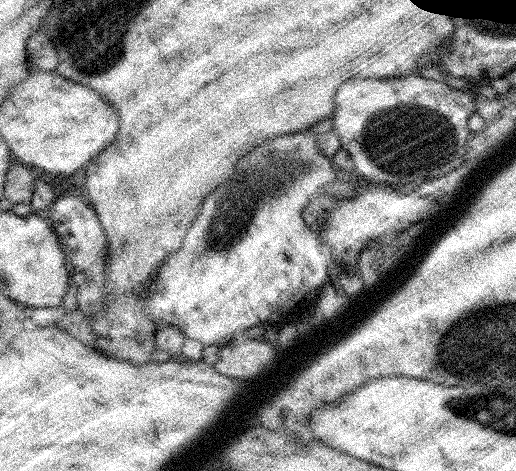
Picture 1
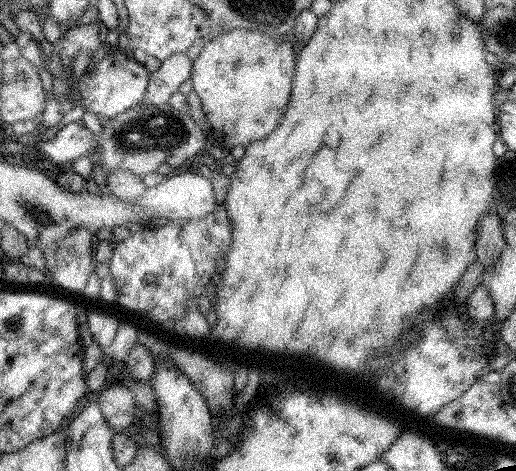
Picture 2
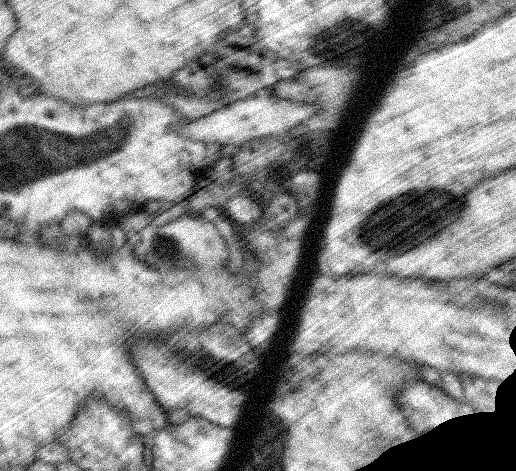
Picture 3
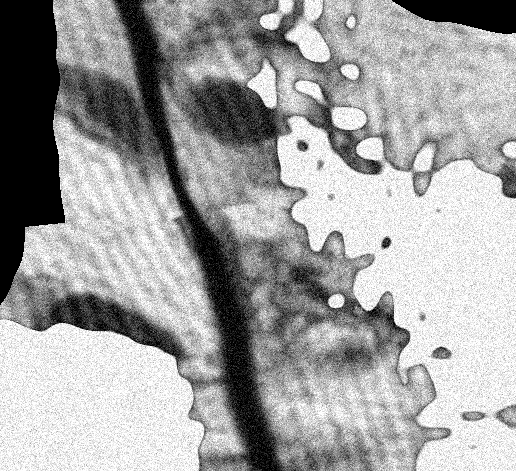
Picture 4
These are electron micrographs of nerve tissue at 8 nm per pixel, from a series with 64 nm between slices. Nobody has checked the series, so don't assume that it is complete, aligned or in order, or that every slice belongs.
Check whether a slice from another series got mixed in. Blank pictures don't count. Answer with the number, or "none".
2

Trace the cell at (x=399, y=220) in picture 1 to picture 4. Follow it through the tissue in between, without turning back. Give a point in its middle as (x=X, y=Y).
(x=249, y=213)

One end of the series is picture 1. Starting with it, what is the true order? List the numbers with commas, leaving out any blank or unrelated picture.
1, 4, 3

